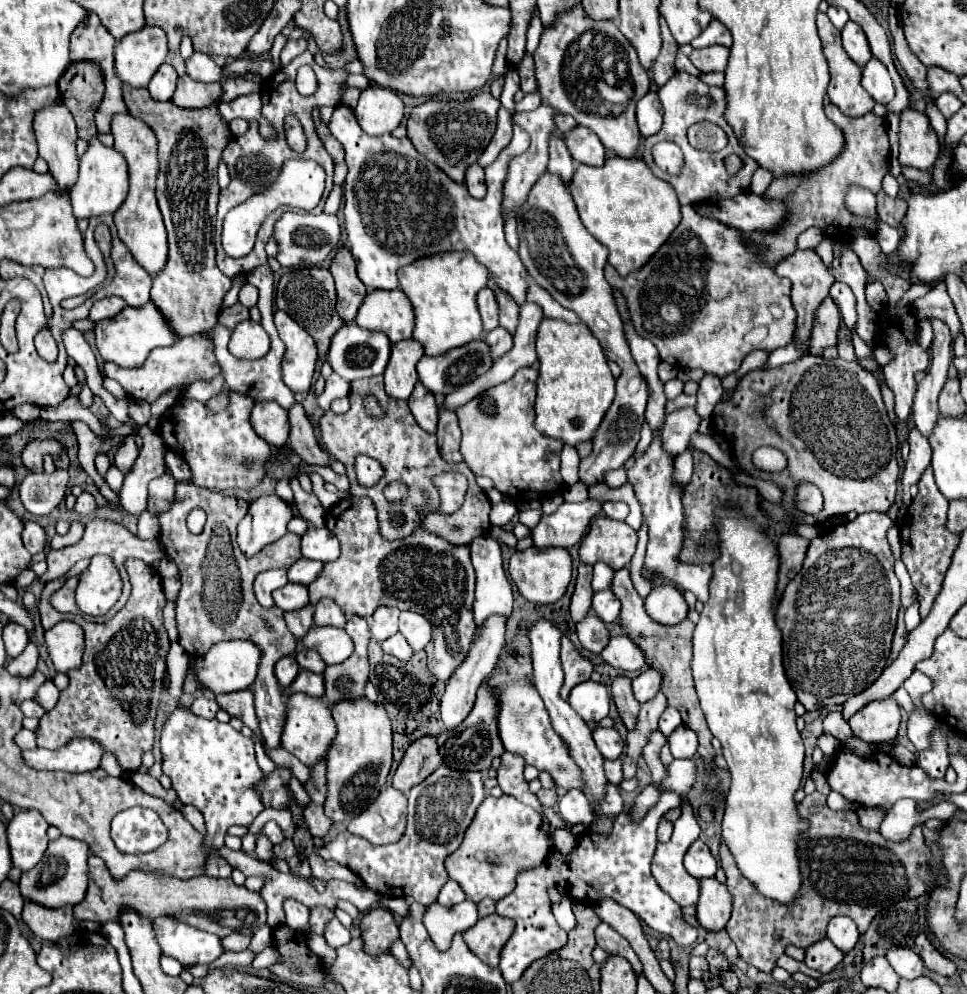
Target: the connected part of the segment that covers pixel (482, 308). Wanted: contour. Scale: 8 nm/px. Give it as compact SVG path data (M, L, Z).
M483 288L477 294L477 306L483 318L483 328L485 332L493 330L495 326L499 326L499 306L497 306L497 298L495 292L491 288Z

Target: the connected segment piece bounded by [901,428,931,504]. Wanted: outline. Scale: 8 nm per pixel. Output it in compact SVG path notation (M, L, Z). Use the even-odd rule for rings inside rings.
M911 428L909 430L909 436L907 436L907 442L909 442L909 460L907 460L907 466L905 466L905 472L903 472L903 502L909 504L911 502L911 496L909 496L909 486L911 484L917 484L917 480L921 478L923 470L931 464L931 446L927 442L927 438Z

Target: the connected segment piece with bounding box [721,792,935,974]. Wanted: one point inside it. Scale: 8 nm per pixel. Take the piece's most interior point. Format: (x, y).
(847, 869)

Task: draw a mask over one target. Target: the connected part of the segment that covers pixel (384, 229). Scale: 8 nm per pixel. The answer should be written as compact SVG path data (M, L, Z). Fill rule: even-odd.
M345 104L335 106L329 128L331 134L345 148L345 162L349 168L347 180L343 184L343 216L347 244L353 258L357 260L357 274L369 292L375 288L397 288L397 268L407 266L417 258L465 250L471 252L477 262L489 270L491 280L503 292L509 292L519 304L525 302L527 270L519 260L519 254L513 252L505 242L503 214L499 210L501 186L503 176L507 172L509 156L521 154L521 150L529 144L527 134L523 134L519 126L513 128L511 144L489 166L489 190L483 200L475 200L463 184L451 180L439 166L419 154L407 138L393 138L391 134L365 134L357 124L353 110ZM387 182L395 188L387 188ZM385 194L387 198L379 204L381 196ZM419 194L423 196L423 200L417 202L417 206L407 206L409 198L417 198ZM373 204L377 204L379 208L373 208ZM403 206L409 208L407 214L397 214L397 210L401 210Z

